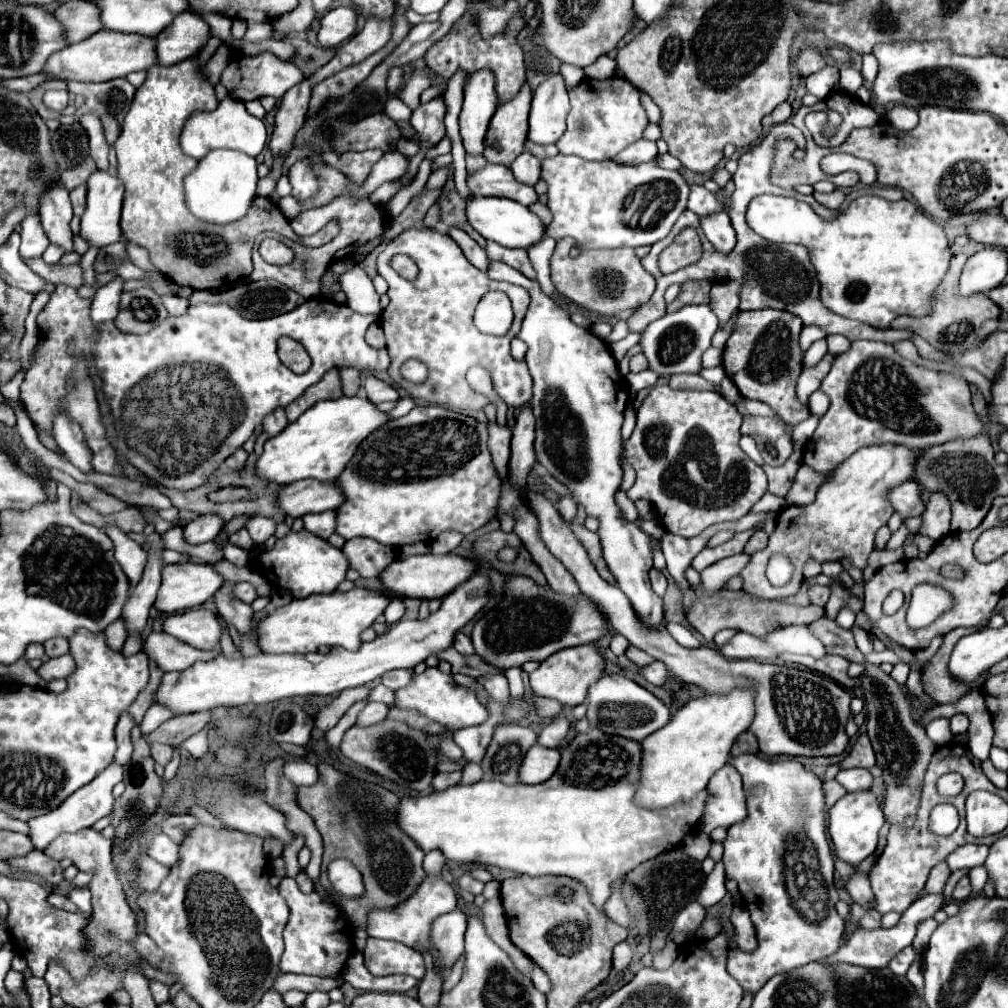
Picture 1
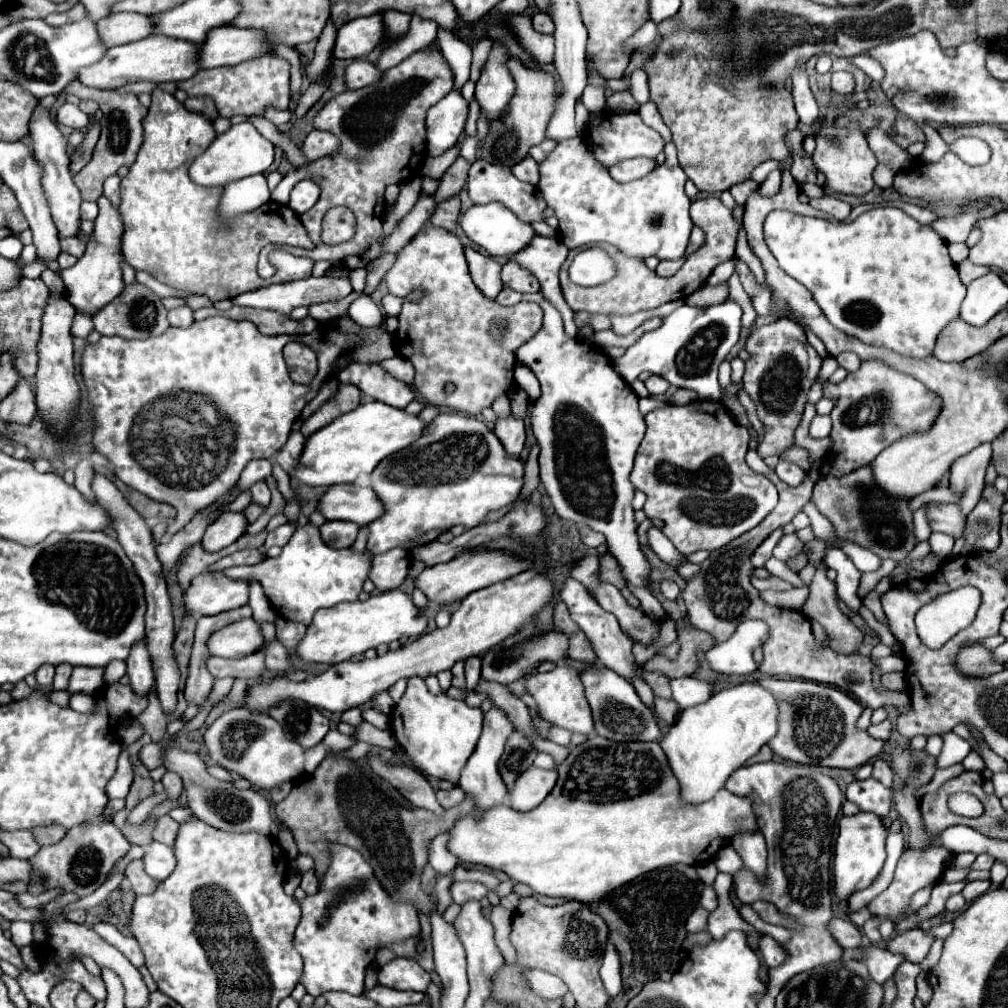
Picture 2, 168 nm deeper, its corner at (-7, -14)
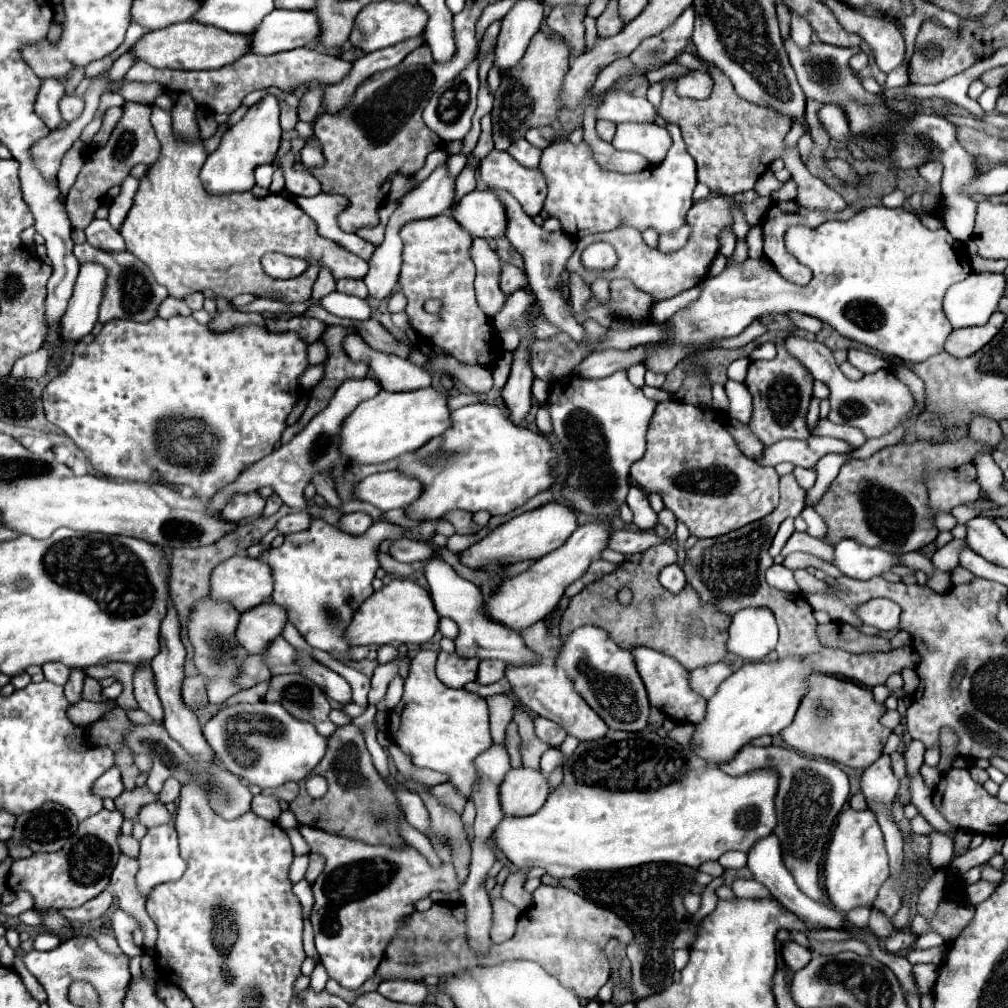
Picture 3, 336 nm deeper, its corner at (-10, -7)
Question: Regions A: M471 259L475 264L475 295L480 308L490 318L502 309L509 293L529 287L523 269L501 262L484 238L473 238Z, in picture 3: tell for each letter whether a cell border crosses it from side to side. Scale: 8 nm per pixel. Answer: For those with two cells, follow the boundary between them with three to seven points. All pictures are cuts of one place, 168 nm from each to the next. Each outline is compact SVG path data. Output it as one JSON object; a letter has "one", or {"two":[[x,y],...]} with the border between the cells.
{"A":{"two":[[503,263],[499,271],[498,284],[499,288],[506,295]]}}

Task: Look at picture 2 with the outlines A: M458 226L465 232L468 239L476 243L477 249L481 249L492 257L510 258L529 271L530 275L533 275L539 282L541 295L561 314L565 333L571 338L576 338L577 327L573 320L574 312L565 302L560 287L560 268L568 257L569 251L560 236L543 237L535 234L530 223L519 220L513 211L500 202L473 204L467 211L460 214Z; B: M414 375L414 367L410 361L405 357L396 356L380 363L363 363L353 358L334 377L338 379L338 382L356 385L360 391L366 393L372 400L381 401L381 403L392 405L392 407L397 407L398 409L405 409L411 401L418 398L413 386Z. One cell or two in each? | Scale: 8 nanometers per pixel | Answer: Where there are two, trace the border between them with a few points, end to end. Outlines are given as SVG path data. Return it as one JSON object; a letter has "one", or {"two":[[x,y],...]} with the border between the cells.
{"A":{"two":[[535,234],[523,247],[511,259]]},"B":{"two":[[379,364],[397,378],[412,384]]}}

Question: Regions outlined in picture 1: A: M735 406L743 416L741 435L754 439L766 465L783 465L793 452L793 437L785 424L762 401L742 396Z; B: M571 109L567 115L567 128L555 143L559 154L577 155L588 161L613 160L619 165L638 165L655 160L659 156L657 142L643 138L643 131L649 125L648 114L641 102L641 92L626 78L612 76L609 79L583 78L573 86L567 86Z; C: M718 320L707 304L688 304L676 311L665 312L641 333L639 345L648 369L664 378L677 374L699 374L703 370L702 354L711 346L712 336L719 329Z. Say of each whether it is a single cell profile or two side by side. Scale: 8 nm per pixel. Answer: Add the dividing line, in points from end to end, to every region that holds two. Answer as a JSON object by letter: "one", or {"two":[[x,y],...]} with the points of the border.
{"A":{"two":[[743,416],[765,415],[777,419]]},"B":{"two":[[642,138],[623,148],[612,159]]},"C":"one"}

